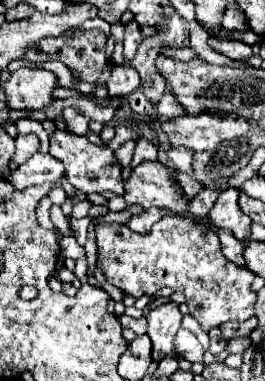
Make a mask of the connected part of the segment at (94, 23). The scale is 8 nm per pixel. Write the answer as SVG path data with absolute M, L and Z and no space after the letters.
M98 16L88 20L88 22L84 22L84 24L80 24L80 26L76 26L76 30L90 30L90 28L100 28L105 34L110 34L109 23Z

